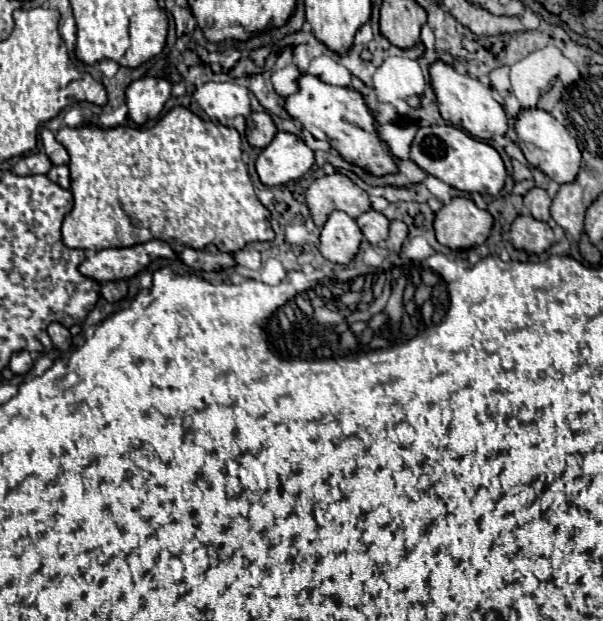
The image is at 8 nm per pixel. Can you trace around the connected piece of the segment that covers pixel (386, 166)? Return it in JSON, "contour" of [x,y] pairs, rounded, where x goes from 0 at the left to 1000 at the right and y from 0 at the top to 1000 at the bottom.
{"contour":[[[499,119],[493,129],[493,148],[473,155],[473,177],[483,190],[496,193],[506,209],[512,209],[522,222],[546,225],[549,235],[579,261],[595,264],[619,277],[622,283],[655,277],[655,254],[642,238],[632,235],[632,225],[619,203],[619,184],[605,171],[595,148],[585,142],[549,138],[526,122]]]}

